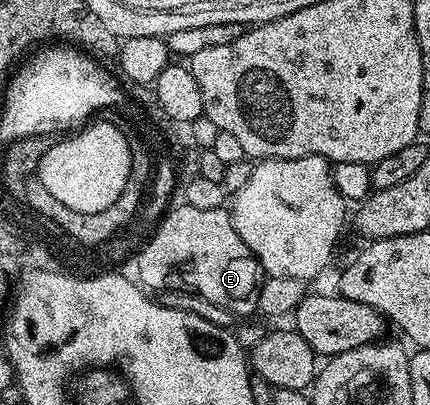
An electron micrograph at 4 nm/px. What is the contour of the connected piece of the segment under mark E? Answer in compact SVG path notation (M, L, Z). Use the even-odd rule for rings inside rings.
M187 205L173 206L160 219L151 238L144 243L135 260L139 282L145 288L179 288L180 279L206 301L231 311L233 316L248 315L258 308L262 282L260 262L238 237L231 214L224 207L194 209ZM140 259L140 260L139 260Z

